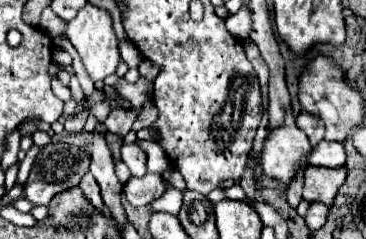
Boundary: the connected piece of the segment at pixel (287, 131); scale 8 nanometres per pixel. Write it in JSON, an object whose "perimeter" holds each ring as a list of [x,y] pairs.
{"perimeter":[[[286,108],[286,118],[282,126],[274,128],[260,152],[260,168],[264,174],[288,184],[296,172],[296,166],[306,158],[312,146],[302,130],[294,122],[292,108]]]}

